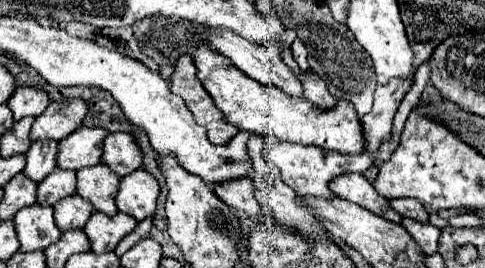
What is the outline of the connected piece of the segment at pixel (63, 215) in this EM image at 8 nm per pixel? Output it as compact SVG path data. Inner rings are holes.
M74 193L72 197L66 197L64 201L58 201L54 205L56 225L60 227L60 231L82 229L90 219L92 211L94 211L92 205L88 205L88 201L84 201L78 193Z

